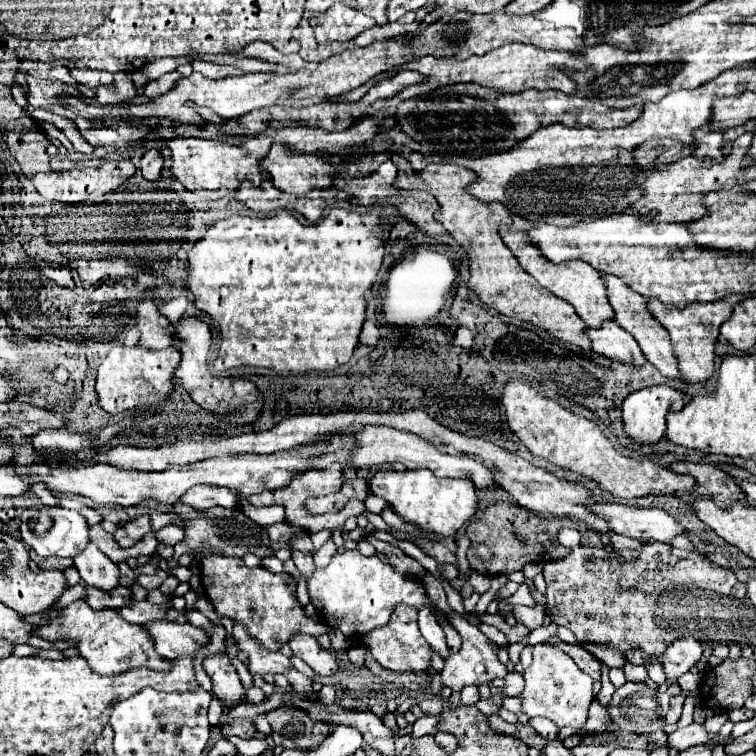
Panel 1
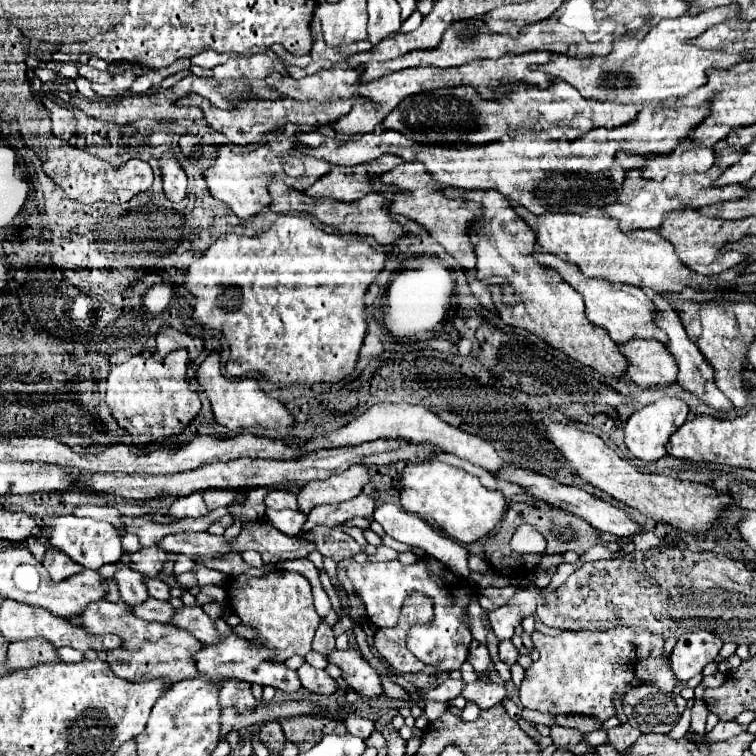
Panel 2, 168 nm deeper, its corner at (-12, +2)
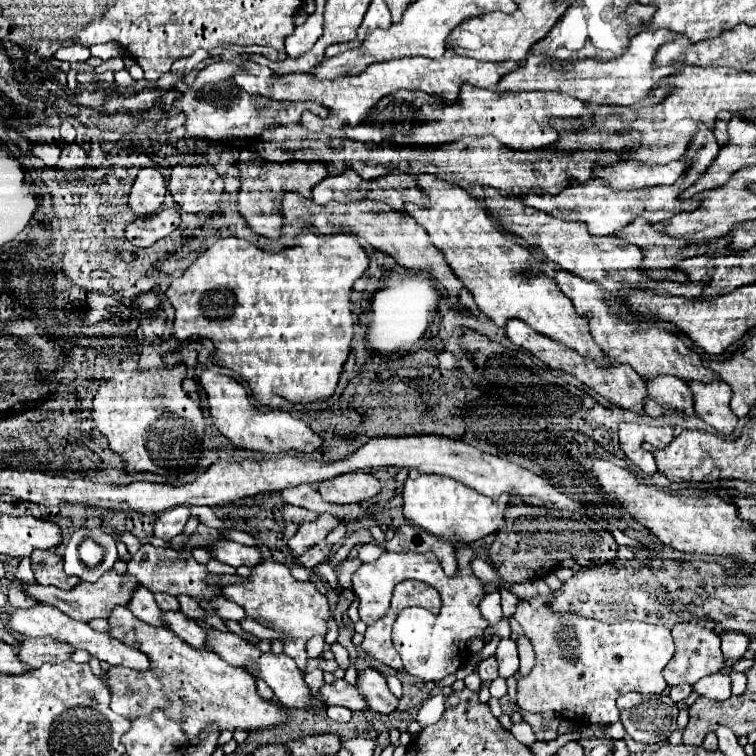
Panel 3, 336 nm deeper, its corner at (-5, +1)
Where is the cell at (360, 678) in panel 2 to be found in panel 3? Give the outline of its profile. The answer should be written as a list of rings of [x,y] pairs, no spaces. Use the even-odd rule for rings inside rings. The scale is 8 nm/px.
[[[365,670],[359,680],[357,680],[361,694],[367,696],[367,702],[371,706],[371,710],[379,712],[379,714],[391,714],[397,710],[399,698],[391,694],[387,680],[381,672],[377,670]]]

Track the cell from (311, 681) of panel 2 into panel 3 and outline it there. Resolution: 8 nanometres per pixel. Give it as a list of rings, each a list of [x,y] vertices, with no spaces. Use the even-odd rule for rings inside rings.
[[[337,680],[335,684],[325,684],[321,688],[321,696],[323,700],[331,706],[331,704],[339,704],[349,708],[351,712],[357,710],[369,710],[369,704],[365,700],[365,696],[359,692],[359,688],[353,684],[347,684],[345,680]]]

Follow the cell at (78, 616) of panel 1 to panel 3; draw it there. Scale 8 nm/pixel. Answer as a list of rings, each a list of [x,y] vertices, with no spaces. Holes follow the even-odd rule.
[[[115,608],[109,616],[109,624],[111,624],[109,634],[113,638],[145,652],[151,660],[149,672],[137,672],[121,666],[113,666],[109,670],[113,712],[127,718],[139,718],[159,708],[173,720],[181,720],[183,714],[187,718],[181,722],[181,728],[187,734],[189,744],[197,744],[199,734],[209,724],[217,726],[219,732],[223,730],[253,732],[289,724],[289,714],[277,702],[263,700],[257,694],[255,678],[249,674],[249,670],[227,664],[215,652],[191,648],[179,636],[173,636],[173,632],[169,632],[167,628],[153,628],[137,620],[127,608]],[[173,688],[177,690],[177,702],[169,700]]]

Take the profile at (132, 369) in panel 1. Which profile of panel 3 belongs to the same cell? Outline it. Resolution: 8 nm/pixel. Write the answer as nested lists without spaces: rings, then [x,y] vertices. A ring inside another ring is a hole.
[[[181,364],[181,366],[173,366],[173,368],[163,368],[163,370],[117,372],[111,380],[107,380],[107,382],[103,382],[103,384],[99,386],[99,390],[97,390],[95,398],[93,398],[93,420],[95,420],[95,424],[97,424],[97,428],[99,428],[99,432],[109,440],[109,448],[111,448],[115,454],[119,454],[121,460],[125,462],[123,468],[125,468],[127,472],[153,472],[153,474],[159,474],[159,470],[183,470],[183,464],[189,462],[189,466],[191,466],[191,460],[195,462],[195,460],[201,458],[203,446],[199,446],[199,444],[201,444],[201,440],[203,440],[203,436],[205,436],[205,420],[203,420],[201,408],[181,390],[181,384],[183,384],[185,376],[187,376],[187,368]]]

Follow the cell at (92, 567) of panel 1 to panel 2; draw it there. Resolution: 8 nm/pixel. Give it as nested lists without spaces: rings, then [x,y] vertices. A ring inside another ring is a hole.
[[[118,563],[118,569],[116,569],[112,579],[116,581],[120,597],[124,603],[136,605],[136,603],[142,603],[144,599],[148,599],[146,587],[142,583],[142,575],[138,571],[132,571],[128,565]]]

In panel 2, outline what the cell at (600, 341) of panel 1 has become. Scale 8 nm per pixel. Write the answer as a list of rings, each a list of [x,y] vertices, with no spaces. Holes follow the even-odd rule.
[[[630,339],[618,345],[628,361],[628,377],[640,387],[668,385],[676,381],[676,363],[660,341],[654,339]]]

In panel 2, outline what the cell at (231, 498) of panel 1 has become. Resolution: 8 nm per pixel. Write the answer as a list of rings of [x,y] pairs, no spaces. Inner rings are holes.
[[[192,493],[192,495],[184,495],[178,497],[172,505],[170,505],[170,515],[172,517],[206,517],[210,513],[210,509],[204,503],[202,493]]]

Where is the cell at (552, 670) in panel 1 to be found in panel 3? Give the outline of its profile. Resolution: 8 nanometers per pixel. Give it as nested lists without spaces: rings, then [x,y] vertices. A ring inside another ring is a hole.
[[[553,596],[521,600],[515,612],[537,652],[533,670],[517,682],[517,704],[521,710],[553,710],[567,720],[587,718],[591,724],[609,726],[619,722],[615,700],[621,694],[661,694],[667,688],[661,672],[675,652],[667,626],[647,622],[605,624],[571,612],[553,612],[549,608],[551,602]]]

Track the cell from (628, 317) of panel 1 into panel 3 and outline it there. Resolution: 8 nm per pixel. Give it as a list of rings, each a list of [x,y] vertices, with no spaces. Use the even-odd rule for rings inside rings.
[[[717,380],[717,384],[689,384],[695,396],[697,414],[711,424],[717,432],[729,436],[737,426],[737,416],[729,408],[731,388],[727,382]]]

